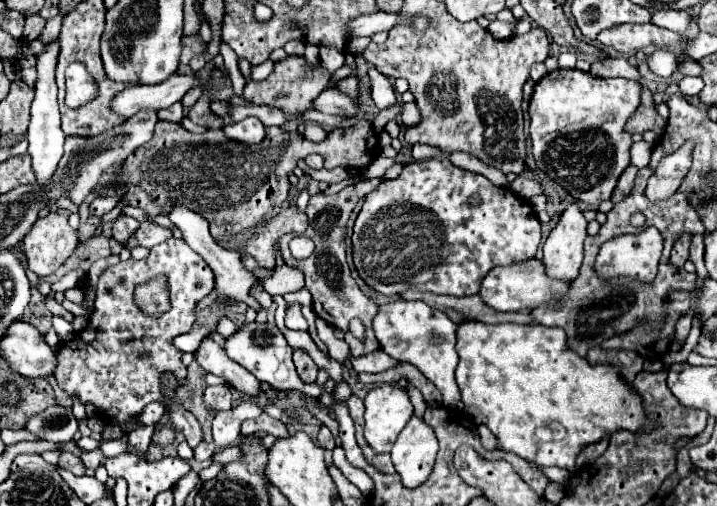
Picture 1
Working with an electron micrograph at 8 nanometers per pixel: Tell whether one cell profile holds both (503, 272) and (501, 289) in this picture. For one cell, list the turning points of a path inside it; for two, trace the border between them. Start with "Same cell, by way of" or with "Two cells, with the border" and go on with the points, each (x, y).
Same cell, by way of (503, 281)

